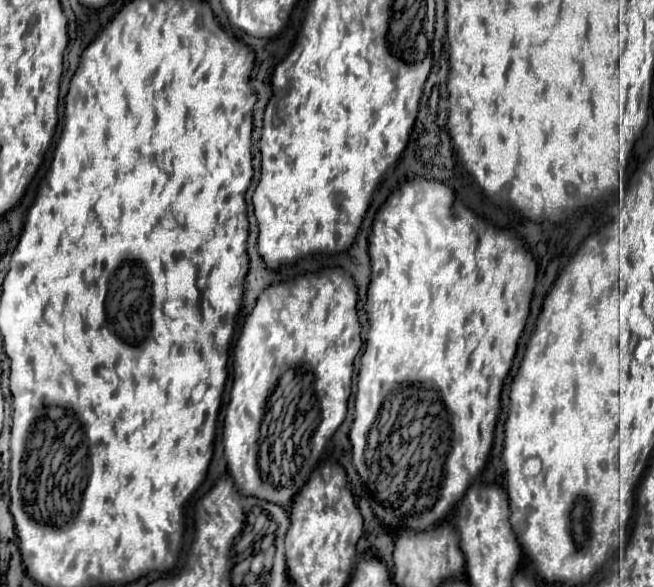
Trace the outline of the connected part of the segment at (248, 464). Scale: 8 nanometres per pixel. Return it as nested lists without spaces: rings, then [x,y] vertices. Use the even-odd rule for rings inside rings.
[[[340,267],[322,269],[294,281],[280,281],[260,293],[234,347],[234,385],[224,419],[224,455],[228,461],[228,473],[242,495],[254,495],[286,505],[298,493],[302,483],[306,483],[328,439],[346,417],[354,359],[362,347],[360,333],[358,289],[352,275]],[[290,375],[302,375],[302,407],[294,403],[300,397],[288,395],[296,383]]]

